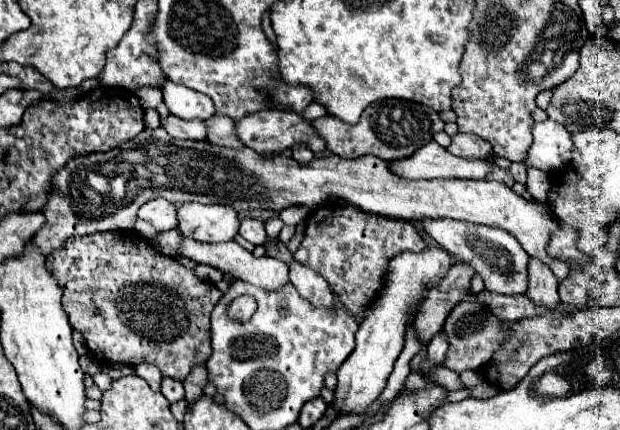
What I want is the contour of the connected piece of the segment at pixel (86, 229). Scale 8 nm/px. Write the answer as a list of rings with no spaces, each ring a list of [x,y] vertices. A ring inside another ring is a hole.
[[[163,128],[157,130],[143,130],[135,140],[129,140],[127,144],[113,148],[111,152],[95,152],[87,156],[75,156],[67,160],[67,164],[53,176],[51,180],[51,192],[49,200],[43,206],[43,214],[47,222],[43,228],[35,234],[33,242],[41,248],[41,252],[47,256],[49,252],[63,246],[63,242],[69,236],[87,236],[97,232],[123,232],[133,230],[133,218],[137,216],[137,210],[141,204],[145,204],[151,198],[159,196],[173,196],[165,198],[173,204],[183,202],[201,202],[201,204],[227,204],[241,210],[273,210],[281,212],[289,206],[309,206],[311,210],[325,204],[327,196],[339,196],[343,202],[357,206],[363,212],[387,216],[387,218],[399,218],[407,222],[423,220],[423,218],[455,218],[455,220],[467,220],[473,224],[485,224],[493,228],[507,230],[511,236],[517,238],[517,242],[523,246],[523,250],[548,263],[555,276],[562,280],[569,274],[569,266],[563,261],[550,258],[545,252],[551,234],[559,228],[559,220],[551,212],[549,204],[541,204],[535,200],[525,200],[523,196],[515,194],[509,186],[503,182],[489,182],[489,180],[403,180],[395,176],[385,160],[379,160],[377,156],[361,156],[359,160],[345,160],[335,154],[327,158],[315,158],[309,164],[299,164],[291,156],[285,154],[257,154],[251,148],[223,148],[213,146],[207,142],[193,142],[193,140],[177,140],[167,136]]]

